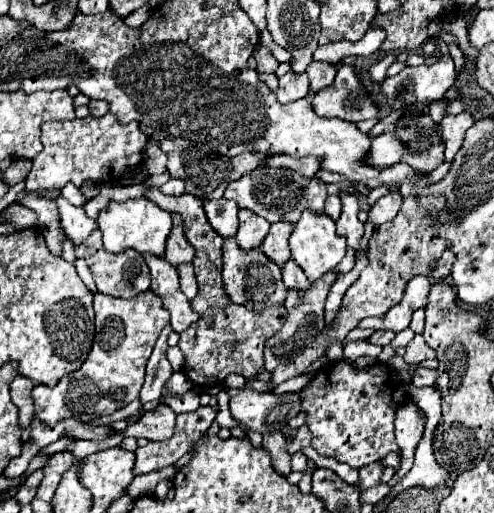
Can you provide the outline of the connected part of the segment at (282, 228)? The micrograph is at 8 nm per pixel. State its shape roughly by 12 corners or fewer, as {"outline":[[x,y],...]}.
{"outline":[[271,224],[261,252],[281,268],[291,260],[293,224]]}

